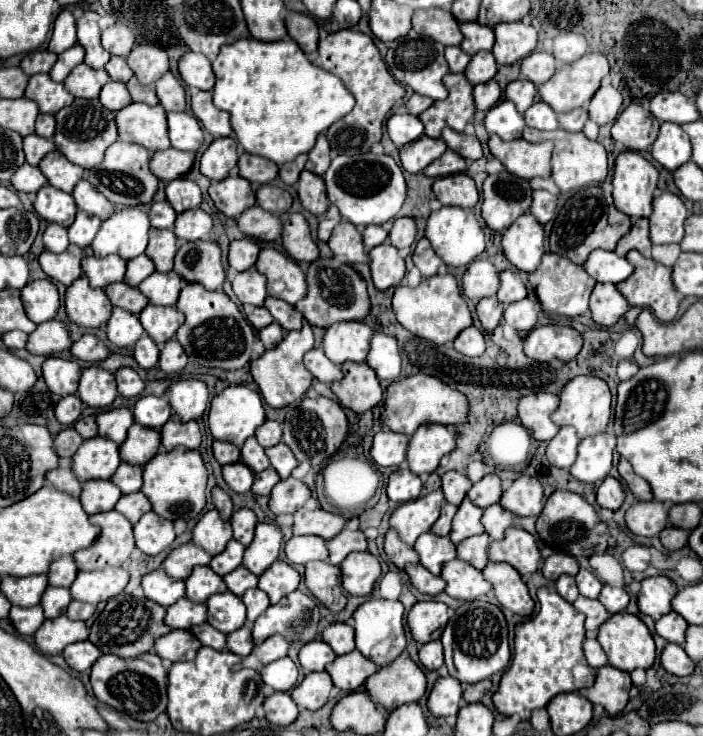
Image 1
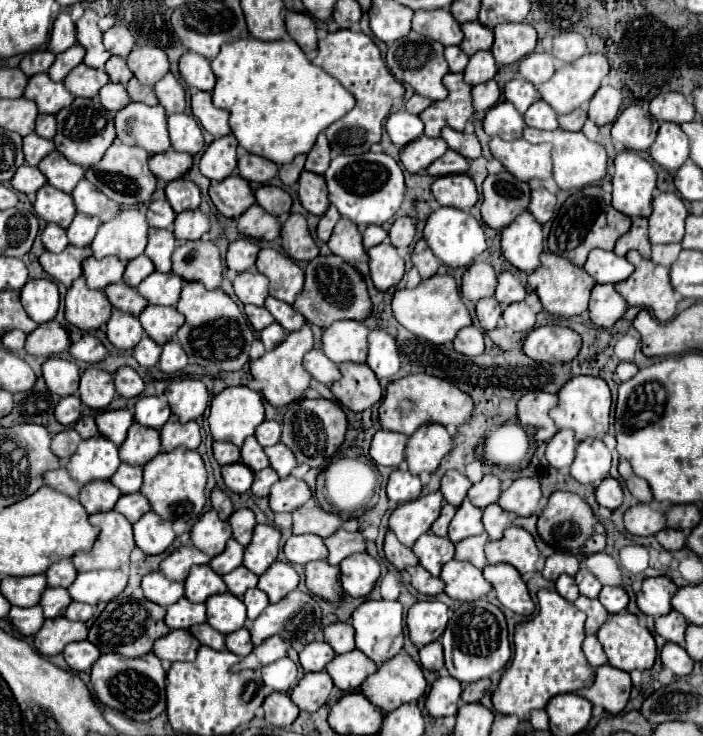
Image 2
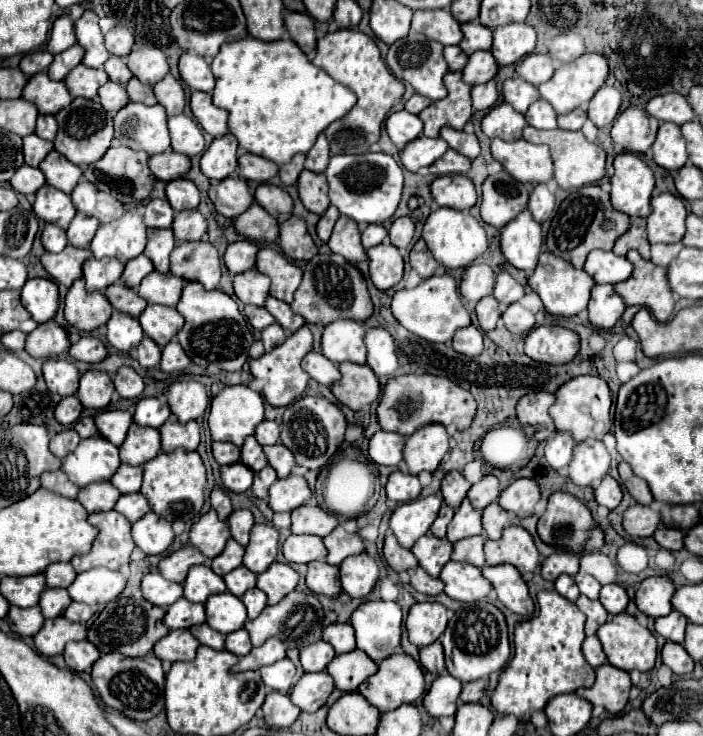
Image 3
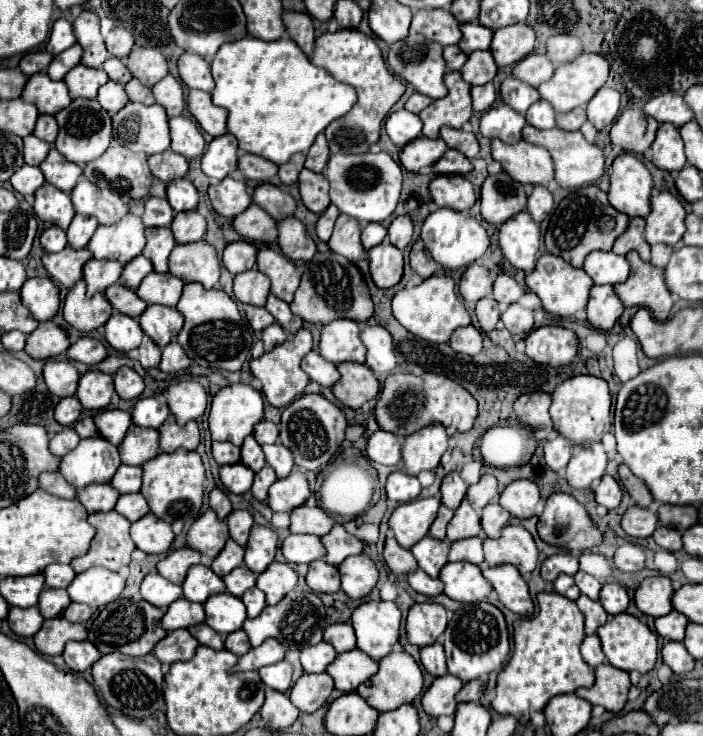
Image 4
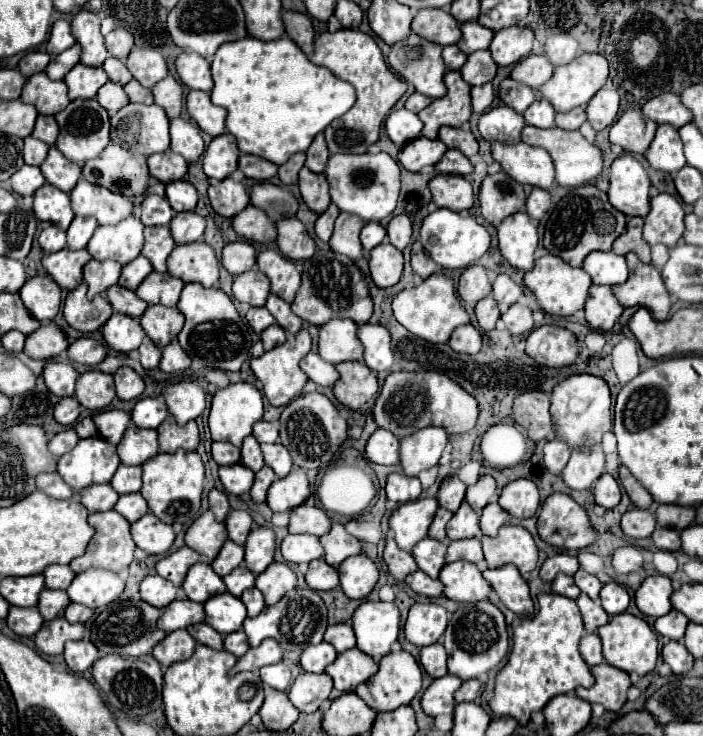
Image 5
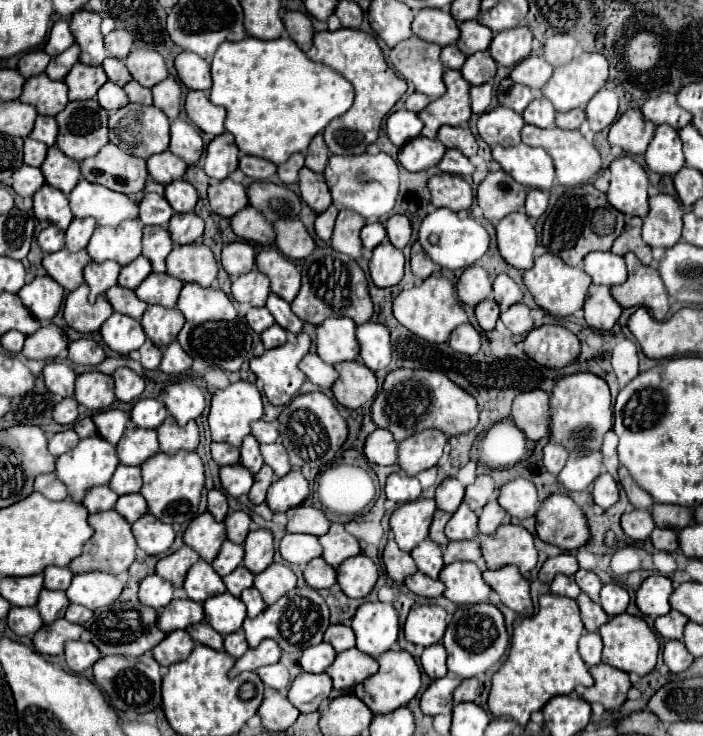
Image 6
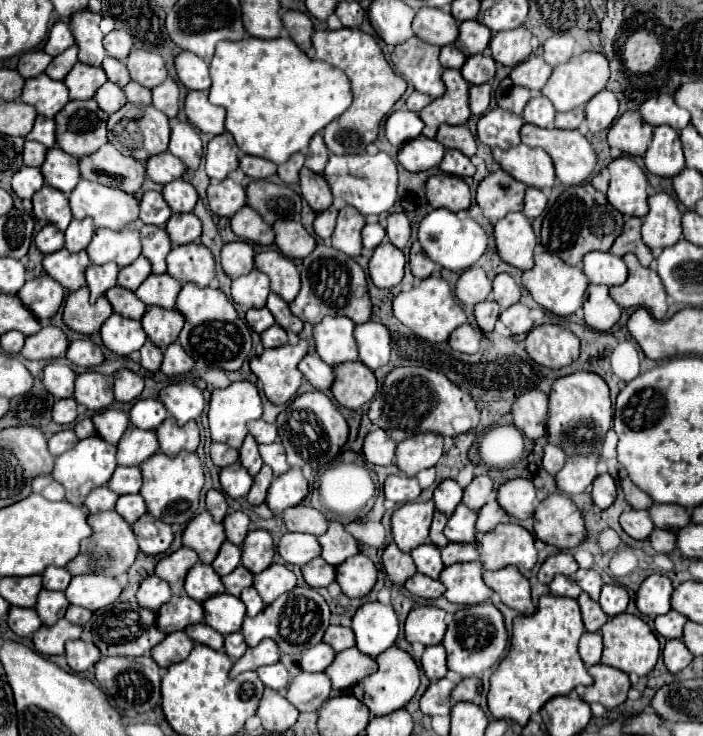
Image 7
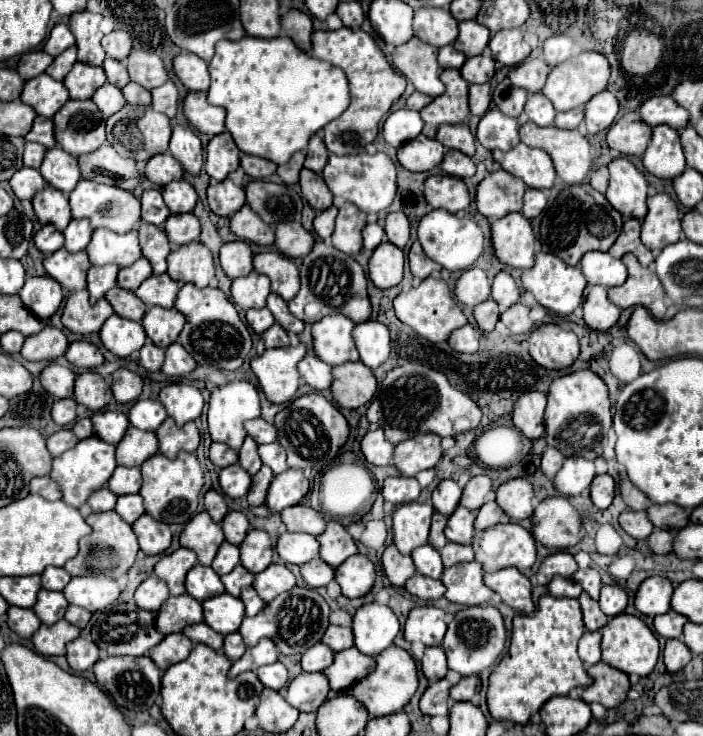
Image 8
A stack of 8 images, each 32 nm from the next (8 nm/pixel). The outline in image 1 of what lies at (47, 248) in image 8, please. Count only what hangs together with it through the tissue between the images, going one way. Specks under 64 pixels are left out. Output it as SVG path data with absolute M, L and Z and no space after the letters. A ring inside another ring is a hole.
M48 224L46 232L44 232L44 244L48 250L60 254L68 248L68 230L60 224Z

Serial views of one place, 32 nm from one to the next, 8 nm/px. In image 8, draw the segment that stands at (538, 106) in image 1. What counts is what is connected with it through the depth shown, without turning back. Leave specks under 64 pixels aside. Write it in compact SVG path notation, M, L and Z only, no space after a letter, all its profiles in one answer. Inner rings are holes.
M534 94L528 98L528 104L524 108L524 116L526 116L526 120L530 120L538 126L552 126L556 110L548 98L544 98L542 94Z

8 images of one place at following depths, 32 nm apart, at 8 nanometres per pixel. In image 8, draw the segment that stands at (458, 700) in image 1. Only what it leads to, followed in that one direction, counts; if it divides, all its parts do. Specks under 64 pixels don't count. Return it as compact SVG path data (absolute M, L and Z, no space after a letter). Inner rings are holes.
M446 678L430 684L420 698L422 714L426 714L426 716L448 716L450 688L452 688L452 682L448 682Z

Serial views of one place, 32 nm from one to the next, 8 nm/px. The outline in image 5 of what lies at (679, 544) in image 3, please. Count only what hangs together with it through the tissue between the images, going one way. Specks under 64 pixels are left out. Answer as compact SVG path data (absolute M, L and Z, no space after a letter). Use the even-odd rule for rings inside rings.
M658 526L658 528L654 530L652 540L654 540L654 544L656 544L660 550L668 550L668 552L680 550L680 544L682 544L678 530L674 530L674 528L662 528L662 526Z

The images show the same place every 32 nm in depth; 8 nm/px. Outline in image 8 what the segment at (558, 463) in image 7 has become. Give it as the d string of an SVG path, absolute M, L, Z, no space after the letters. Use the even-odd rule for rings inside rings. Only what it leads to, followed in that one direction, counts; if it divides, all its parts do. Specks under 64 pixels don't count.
M546 446L544 448L544 454L542 454L542 470L548 478L554 478L556 472L562 468L564 464L564 454L554 448L554 446Z

